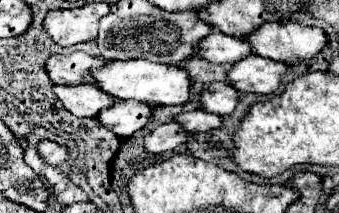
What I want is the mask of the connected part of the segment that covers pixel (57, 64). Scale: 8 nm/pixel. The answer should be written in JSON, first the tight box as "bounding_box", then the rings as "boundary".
{"bounding_box":[45,52,103,84],"boundary":[[[73,52],[67,56],[53,54],[45,60],[45,68],[53,84],[91,84],[93,76],[89,70],[99,66],[103,66],[103,60],[93,58],[85,52]]]}

